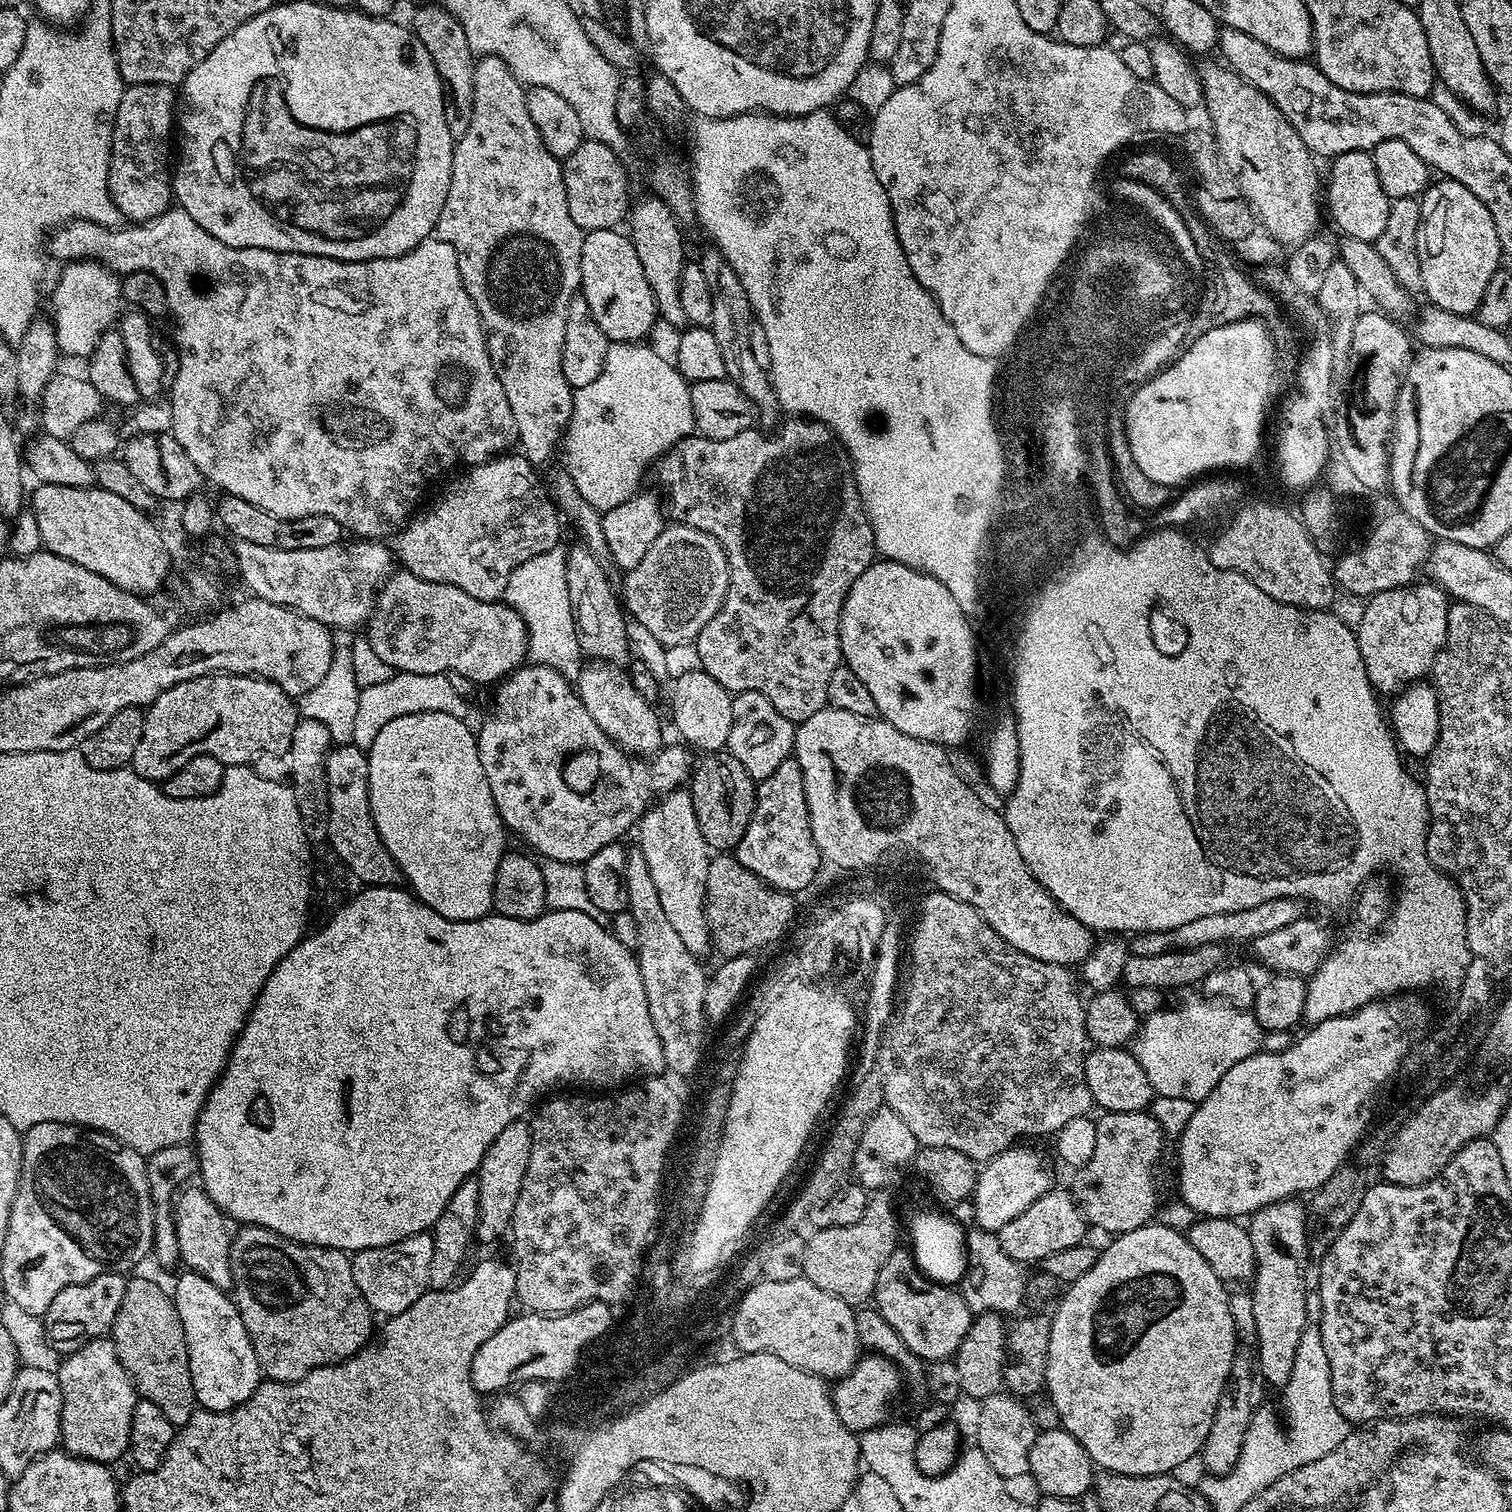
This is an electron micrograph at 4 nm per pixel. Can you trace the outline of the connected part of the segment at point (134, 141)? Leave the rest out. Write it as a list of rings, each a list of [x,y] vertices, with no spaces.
[[[129,84],[118,102],[112,131],[108,189],[125,221],[144,224],[173,207],[172,176],[168,155],[174,152],[174,125],[178,96],[170,84]]]

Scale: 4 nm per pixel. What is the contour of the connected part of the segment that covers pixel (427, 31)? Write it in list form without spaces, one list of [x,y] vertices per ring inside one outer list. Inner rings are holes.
[[[439,3],[424,4],[412,16],[410,27],[426,46],[430,58],[434,58],[434,70],[438,70],[438,78],[444,87],[444,113],[446,126],[450,130],[453,141],[462,138],[466,130],[470,130],[470,114],[474,114],[474,70],[477,57],[470,50],[470,42],[466,42],[466,30]]]

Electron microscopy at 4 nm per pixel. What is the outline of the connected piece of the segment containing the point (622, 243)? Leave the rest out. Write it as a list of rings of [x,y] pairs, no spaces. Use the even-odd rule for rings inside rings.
[[[607,228],[584,234],[580,292],[586,298],[594,322],[598,322],[609,341],[634,344],[652,333],[658,319],[654,294],[650,282],[646,282],[646,270],[638,262],[638,250],[634,250],[631,239],[623,231]]]

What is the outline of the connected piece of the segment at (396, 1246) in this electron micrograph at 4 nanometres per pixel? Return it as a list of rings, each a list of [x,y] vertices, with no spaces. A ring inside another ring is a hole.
[[[431,1231],[419,1232],[410,1238],[402,1238],[402,1242],[394,1242],[390,1246],[367,1248],[351,1257],[354,1286],[362,1290],[362,1298],[372,1307],[373,1313],[387,1318],[402,1314],[424,1292],[429,1291],[430,1262],[434,1259],[434,1242]]]

